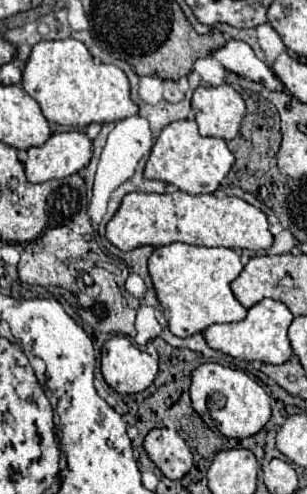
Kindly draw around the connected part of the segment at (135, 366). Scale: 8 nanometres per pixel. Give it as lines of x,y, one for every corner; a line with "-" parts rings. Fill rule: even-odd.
113,336
101,348
101,370
115,392
137,394
153,384
157,360
139,350
127,336

